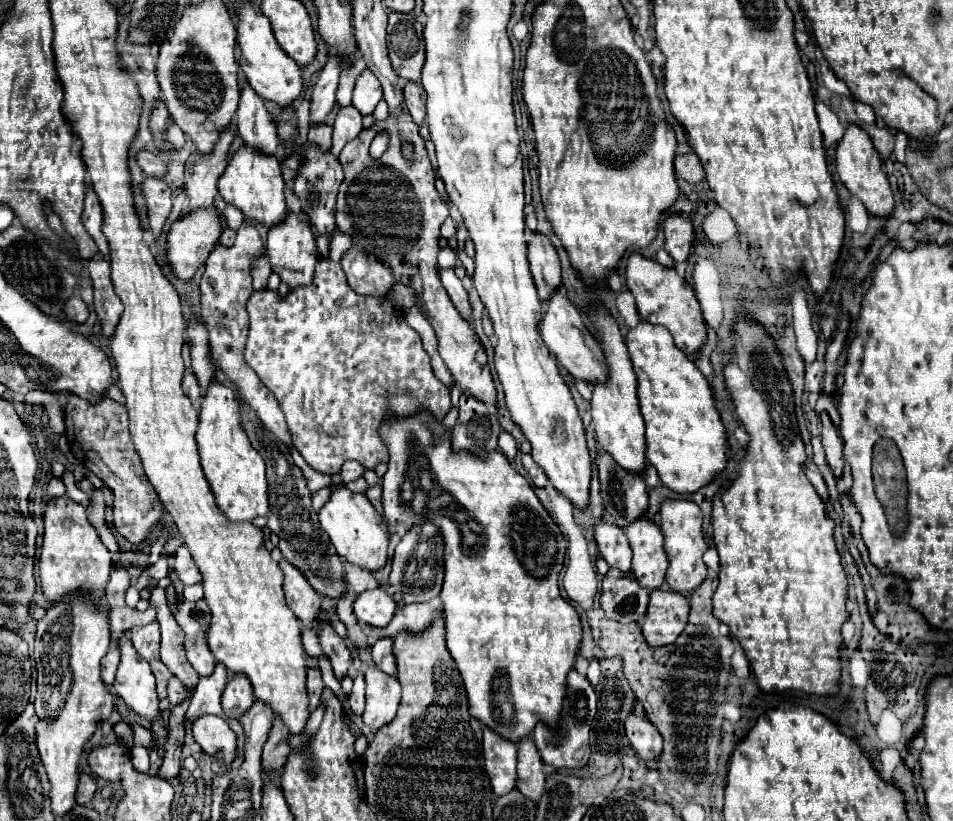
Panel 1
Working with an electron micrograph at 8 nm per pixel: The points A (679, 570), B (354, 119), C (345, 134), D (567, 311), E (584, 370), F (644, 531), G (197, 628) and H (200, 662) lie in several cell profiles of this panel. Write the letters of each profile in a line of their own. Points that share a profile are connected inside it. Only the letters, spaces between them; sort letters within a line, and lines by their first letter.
A
B C
D E
F
G H

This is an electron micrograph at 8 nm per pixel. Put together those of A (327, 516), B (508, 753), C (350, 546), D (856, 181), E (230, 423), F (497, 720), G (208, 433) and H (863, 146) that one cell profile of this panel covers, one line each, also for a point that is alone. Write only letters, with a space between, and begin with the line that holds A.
A C
B
D H
E G
F

